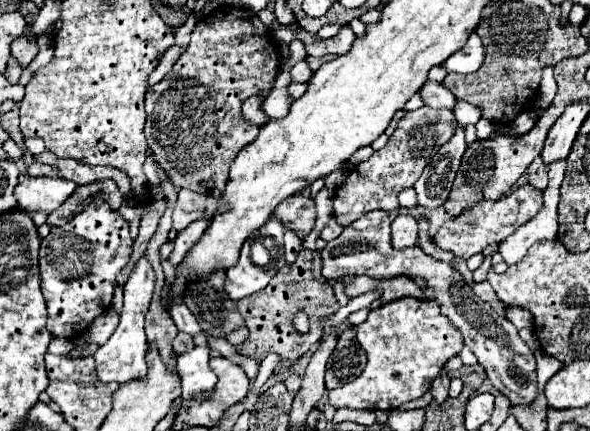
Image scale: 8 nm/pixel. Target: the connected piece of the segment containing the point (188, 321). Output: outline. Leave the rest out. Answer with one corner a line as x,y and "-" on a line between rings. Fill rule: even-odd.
184,303
172,305
168,311
170,311
170,317
174,319
174,323
176,323
178,331
190,333
192,337
194,337
194,335
198,335
198,333
202,331
202,329
200,329
200,325
198,325
198,321
196,321
196,317
190,313
190,309
188,309

